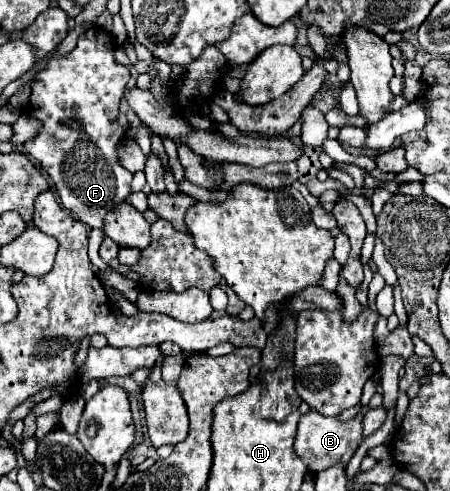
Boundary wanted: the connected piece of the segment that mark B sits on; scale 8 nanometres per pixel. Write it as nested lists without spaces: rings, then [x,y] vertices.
[[[310,409],[298,421],[298,433],[296,433],[296,441],[294,441],[294,451],[304,461],[308,471],[312,471],[312,473],[320,473],[320,471],[328,469],[330,465],[346,467],[350,463],[354,451],[362,443],[362,425],[364,425],[362,415],[356,415],[356,417],[348,419],[348,421],[340,421],[338,417],[326,417],[322,413]]]

